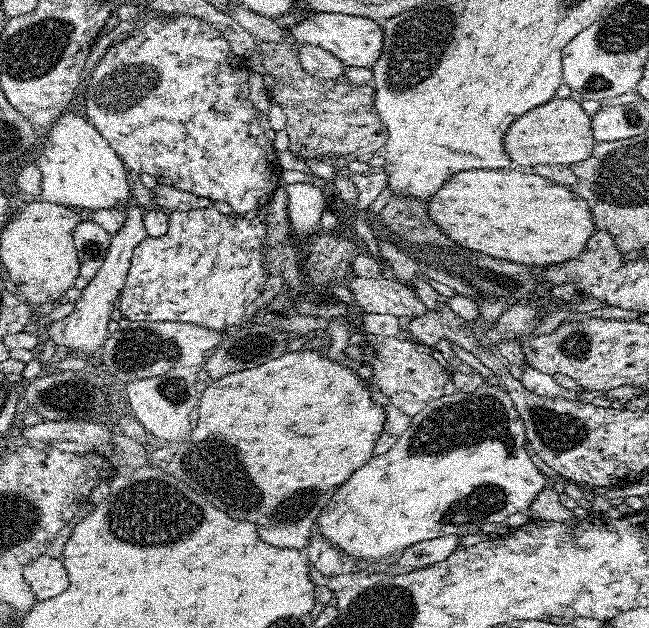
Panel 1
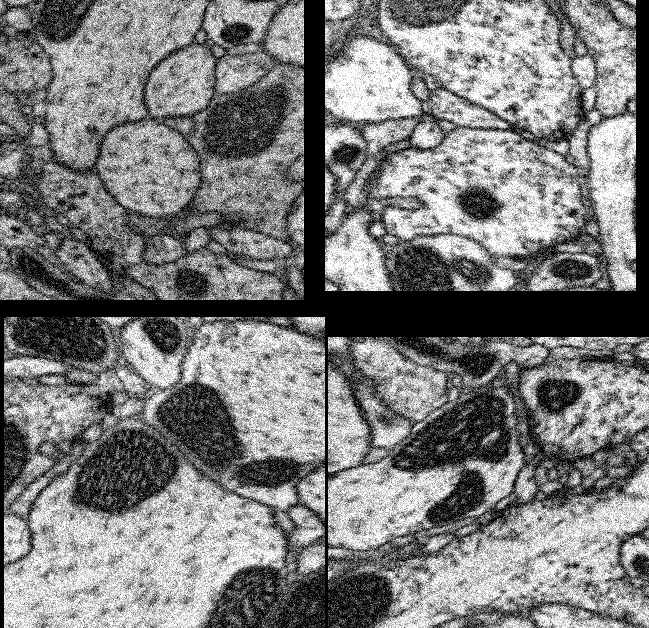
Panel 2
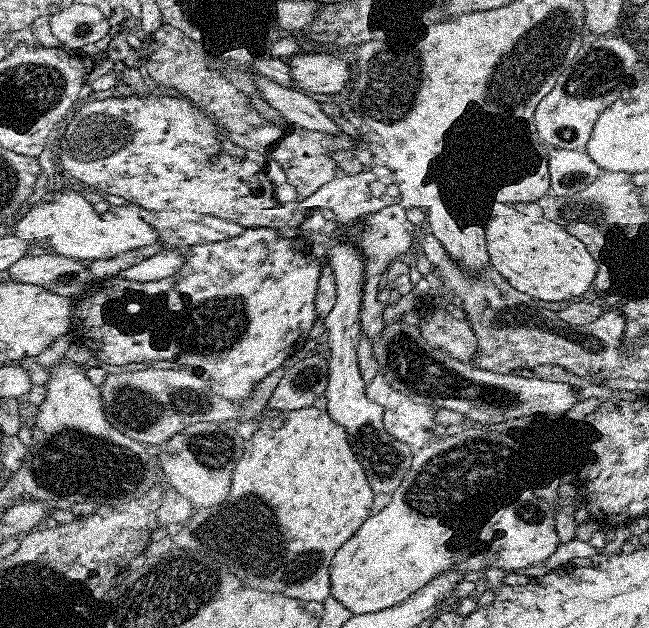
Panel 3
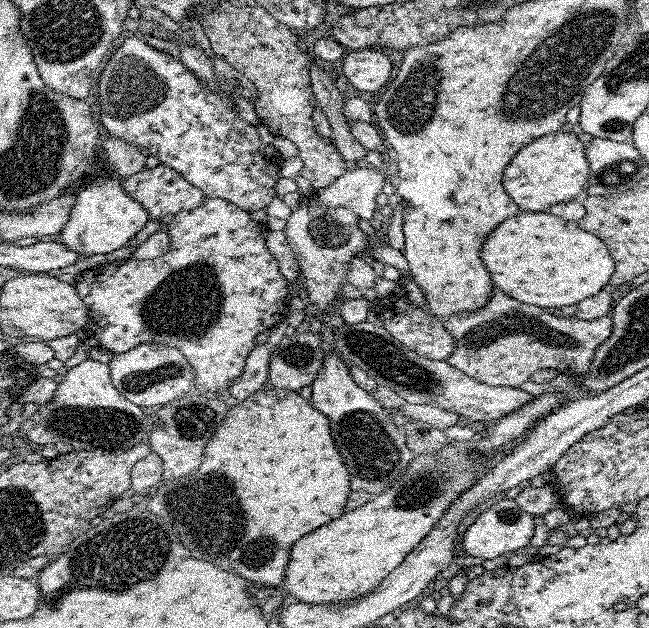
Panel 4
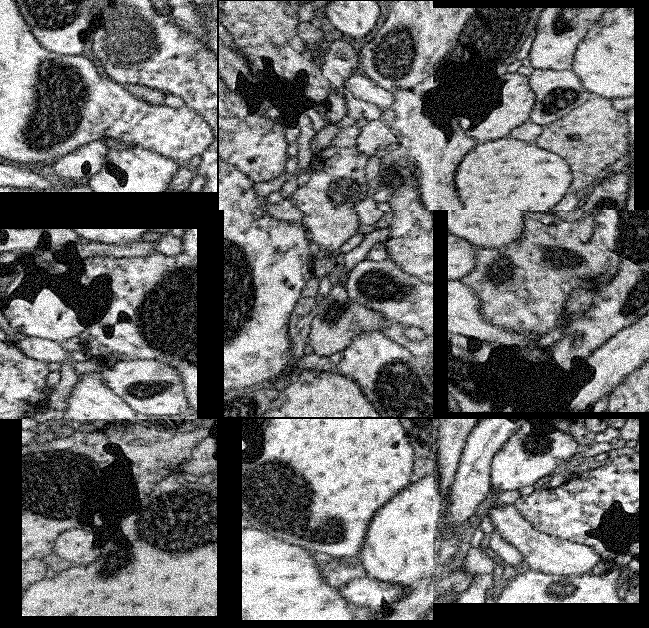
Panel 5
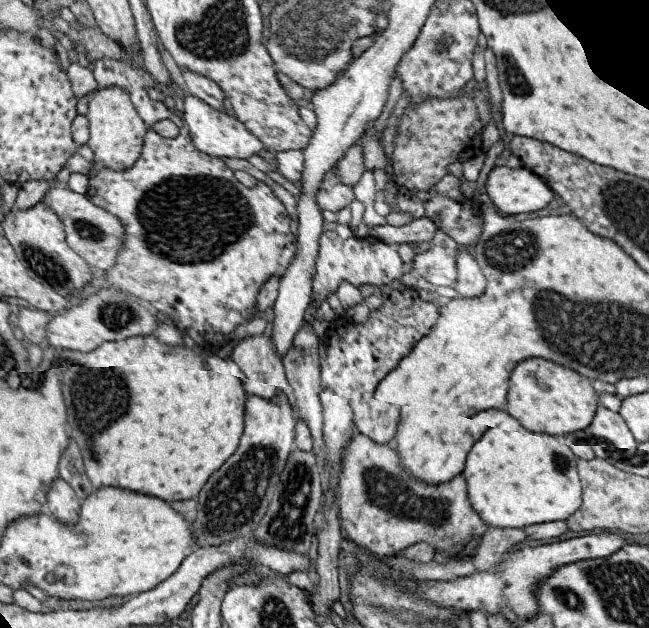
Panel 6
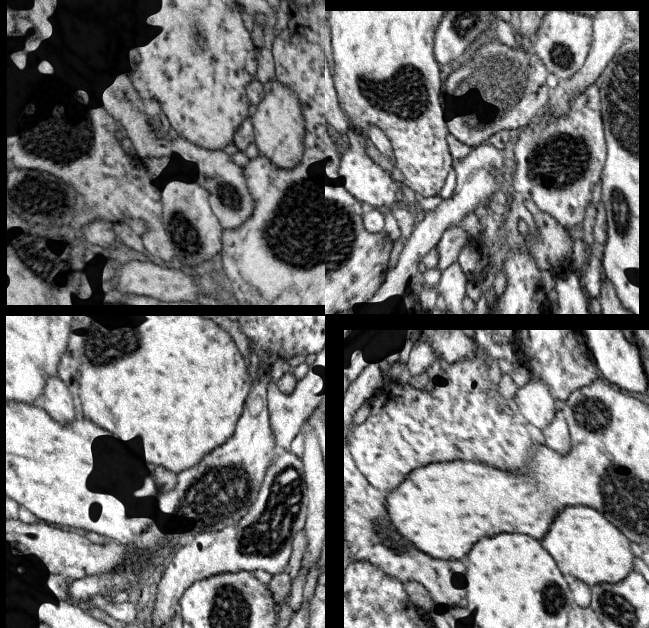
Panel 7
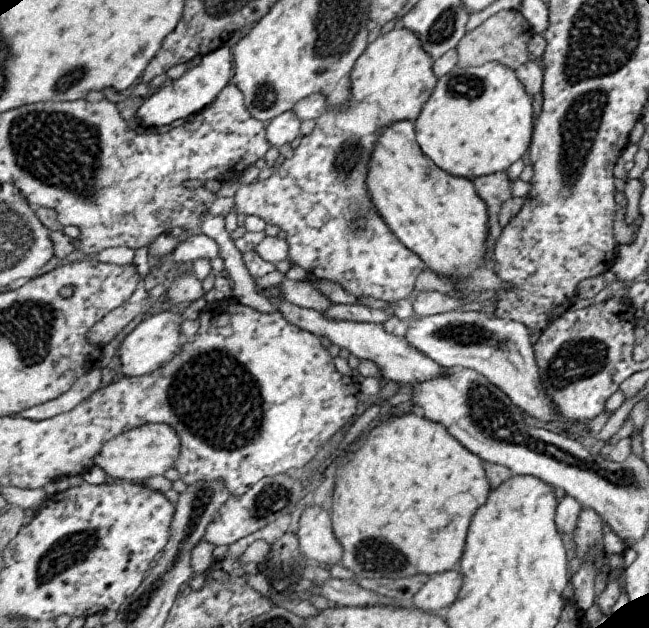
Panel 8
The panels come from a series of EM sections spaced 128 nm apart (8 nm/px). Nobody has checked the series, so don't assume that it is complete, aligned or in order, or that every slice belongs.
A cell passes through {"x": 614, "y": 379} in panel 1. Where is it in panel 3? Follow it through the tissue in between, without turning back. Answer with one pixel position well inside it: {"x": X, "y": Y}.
{"x": 517, "y": 331}

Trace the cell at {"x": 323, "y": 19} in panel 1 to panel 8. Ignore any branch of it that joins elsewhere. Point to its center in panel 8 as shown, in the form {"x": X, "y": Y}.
{"x": 191, "y": 93}

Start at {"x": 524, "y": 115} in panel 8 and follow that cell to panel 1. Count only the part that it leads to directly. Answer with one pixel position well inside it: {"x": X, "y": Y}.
{"x": 509, "y": 215}

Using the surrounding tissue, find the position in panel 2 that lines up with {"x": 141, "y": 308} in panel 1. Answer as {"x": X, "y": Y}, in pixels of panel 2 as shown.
{"x": 414, "y": 215}

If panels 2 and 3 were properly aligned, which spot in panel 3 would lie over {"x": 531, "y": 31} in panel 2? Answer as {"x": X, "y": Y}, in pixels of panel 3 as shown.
{"x": 202, "y": 139}

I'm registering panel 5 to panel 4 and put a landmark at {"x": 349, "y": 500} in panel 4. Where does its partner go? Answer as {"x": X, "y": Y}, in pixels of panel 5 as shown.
{"x": 415, "y": 454}

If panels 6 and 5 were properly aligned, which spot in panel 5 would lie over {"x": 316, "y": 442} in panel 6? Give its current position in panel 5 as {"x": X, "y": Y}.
{"x": 416, "y": 331}

